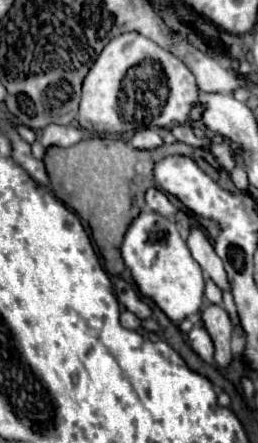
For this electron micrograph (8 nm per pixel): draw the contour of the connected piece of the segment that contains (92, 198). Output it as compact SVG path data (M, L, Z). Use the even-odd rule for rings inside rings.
M91 137L83 139L73 147L49 147L45 153L45 167L51 181L53 193L67 203L79 217L83 217L91 231L93 239L105 259L105 267L111 275L119 275L125 269L125 261L121 257L121 241L133 223L133 219L145 209L145 193L153 187L153 165L173 153L183 153L193 157L205 173L209 173L221 187L237 193L229 173L217 163L209 149L195 149L181 141L171 145L161 145L157 149L133 149L123 139L107 139L107 137ZM129 201L137 201L137 205L129 205Z

